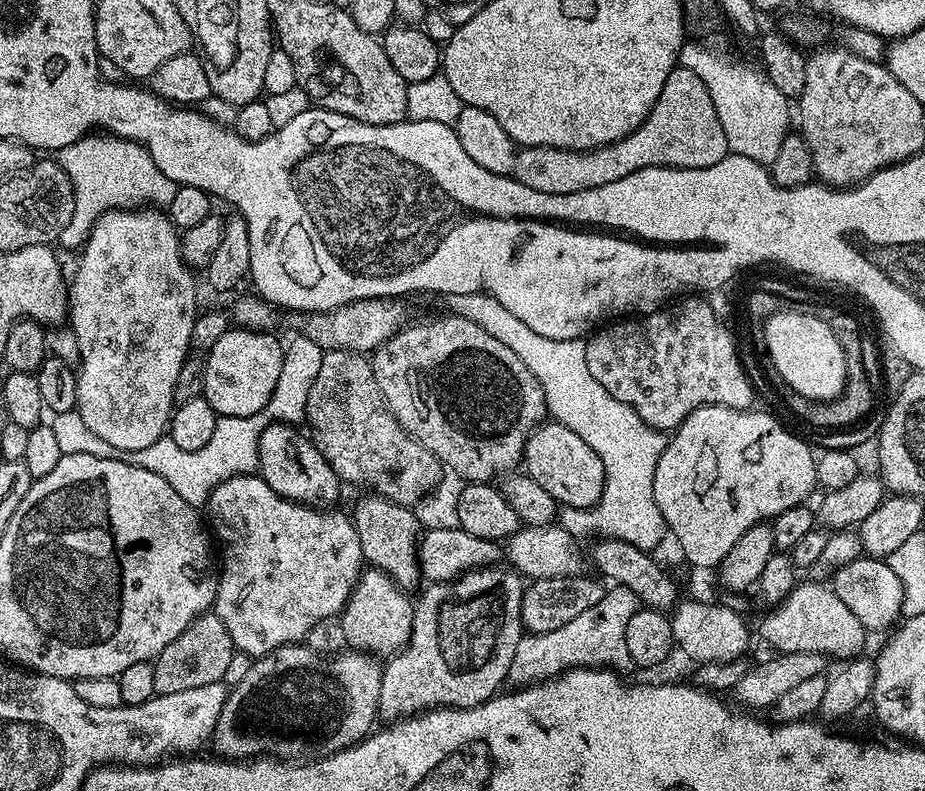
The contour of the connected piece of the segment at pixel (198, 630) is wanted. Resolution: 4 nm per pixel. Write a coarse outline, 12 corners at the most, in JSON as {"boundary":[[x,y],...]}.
{"boundary":[[199,616],[152,664],[155,695],[218,684],[230,630]]}

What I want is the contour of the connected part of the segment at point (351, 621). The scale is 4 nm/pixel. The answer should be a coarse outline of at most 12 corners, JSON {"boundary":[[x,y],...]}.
{"boundary":[[365,569],[342,613],[345,641],[377,658],[408,645],[409,595]]}

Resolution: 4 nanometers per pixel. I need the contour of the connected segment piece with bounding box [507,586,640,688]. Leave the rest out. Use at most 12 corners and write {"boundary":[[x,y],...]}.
{"boundary":[[612,586],[558,630],[525,633],[507,683],[631,665],[640,604]]}

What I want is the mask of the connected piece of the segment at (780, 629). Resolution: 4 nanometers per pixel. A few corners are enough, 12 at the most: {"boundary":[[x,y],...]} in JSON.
{"boundary":[[824,582],[760,624],[777,653],[856,658],[866,630]]}

